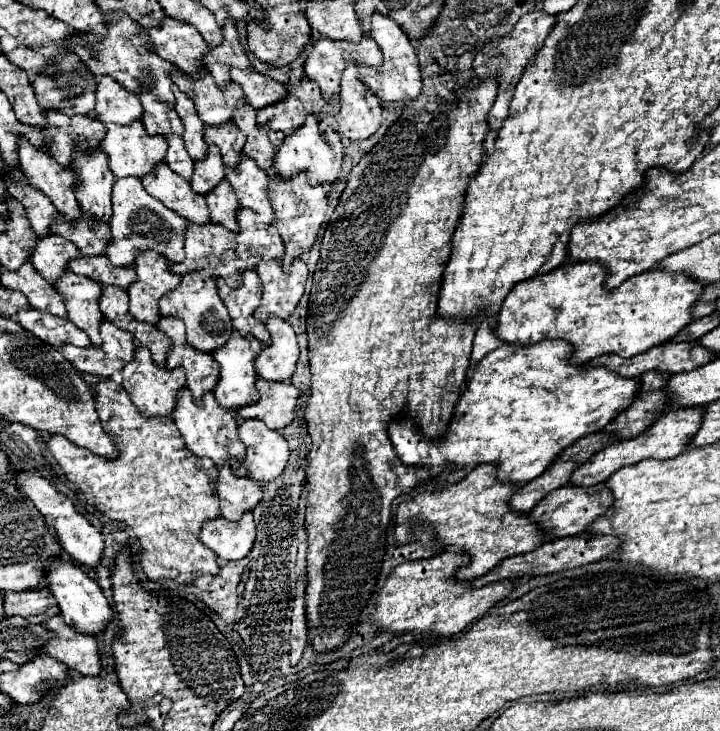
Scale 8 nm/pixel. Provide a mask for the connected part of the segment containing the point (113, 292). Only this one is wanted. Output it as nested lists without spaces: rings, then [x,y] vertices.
[[[104,287],[100,297],[100,309],[110,323],[116,323],[116,327],[126,329],[130,313],[128,313],[128,293],[124,289]]]

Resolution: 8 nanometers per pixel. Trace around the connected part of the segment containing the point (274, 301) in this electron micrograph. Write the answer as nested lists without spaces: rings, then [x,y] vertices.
[[[296,259],[286,275],[278,261],[262,261],[256,267],[256,273],[264,287],[262,303],[254,313],[256,319],[260,319],[260,323],[266,323],[270,315],[288,319],[304,295],[304,285],[308,279],[306,263]]]

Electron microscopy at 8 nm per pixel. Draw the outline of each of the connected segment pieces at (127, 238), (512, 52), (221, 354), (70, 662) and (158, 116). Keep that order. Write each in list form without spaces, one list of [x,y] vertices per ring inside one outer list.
[[[126,177],[118,179],[114,183],[114,193],[112,193],[112,205],[114,205],[114,215],[110,219],[110,231],[114,239],[108,243],[108,259],[116,267],[134,267],[136,265],[136,255],[140,251],[156,251],[164,259],[178,263],[184,261],[184,235],[188,229],[188,221],[168,209],[164,203],[154,199],[152,195],[146,193],[142,187],[140,179],[136,177]]]
[[[532,11],[532,13],[528,13],[520,19],[520,23],[516,25],[512,35],[508,35],[504,39],[498,39],[494,43],[486,43],[480,49],[480,53],[474,57],[474,75],[480,81],[486,81],[486,79],[496,79],[498,81],[498,97],[496,97],[494,107],[490,109],[490,115],[488,115],[488,125],[490,125],[492,131],[500,131],[502,121],[508,117],[508,107],[510,107],[510,101],[512,101],[514,87],[520,81],[520,77],[524,73],[524,67],[528,63],[532,63],[532,59],[536,57],[536,51],[544,45],[544,39],[552,31],[554,21],[556,21],[554,15],[548,15],[544,11]]]
[[[238,331],[232,333],[232,337],[228,339],[228,343],[214,351],[214,361],[220,365],[220,381],[214,389],[214,395],[220,403],[220,407],[228,409],[228,411],[236,411],[236,407],[246,407],[248,403],[256,403],[256,399],[260,399],[260,393],[256,391],[256,369],[254,369],[254,359],[256,355],[260,355],[260,343],[254,337],[242,337]]]
[[[54,615],[44,625],[56,635],[46,643],[44,653],[62,661],[64,665],[78,671],[80,675],[88,675],[88,677],[100,675],[102,663],[100,663],[100,653],[94,637],[76,633],[72,627],[64,623],[62,615]]]
[[[146,81],[146,85],[140,91],[140,101],[144,105],[144,117],[142,123],[148,131],[148,135],[182,135],[184,125],[180,123],[180,117],[176,115],[174,109],[170,109],[166,103],[158,103],[156,95],[152,93],[152,89],[148,87],[150,81]]]

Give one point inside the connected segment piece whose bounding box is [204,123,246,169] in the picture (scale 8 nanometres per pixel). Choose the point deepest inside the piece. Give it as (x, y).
(229, 138)

